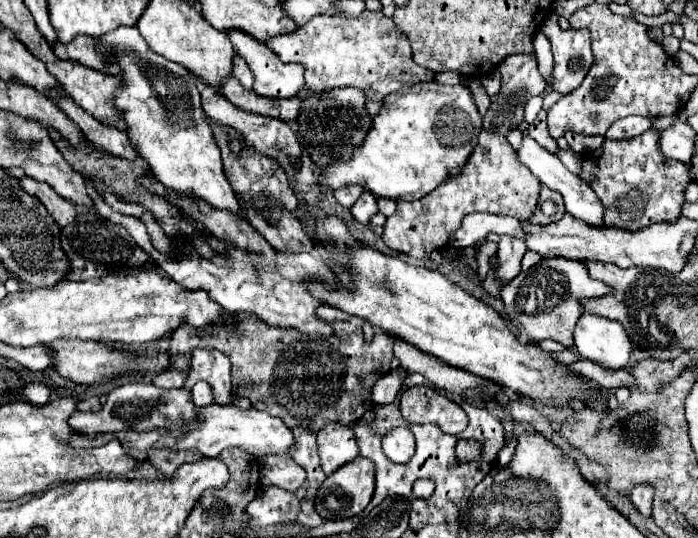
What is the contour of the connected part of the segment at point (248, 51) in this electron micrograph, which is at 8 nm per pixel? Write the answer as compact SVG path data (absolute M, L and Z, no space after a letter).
M226 31L228 39L234 45L234 51L248 63L252 75L254 75L254 91L262 97L278 97L288 99L298 95L300 87L304 87L304 67L300 63L282 63L274 51L270 51L264 43L258 43L252 35L244 31Z

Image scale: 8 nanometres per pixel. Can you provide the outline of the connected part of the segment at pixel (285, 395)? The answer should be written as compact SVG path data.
M236 313L228 315L232 321L228 329L218 329L218 337L212 341L204 341L198 337L198 333L190 325L178 327L178 331L170 337L170 357L186 357L186 361L192 361L192 351L196 347L212 347L222 351L230 363L232 363L232 395L234 397L246 397L250 399L252 407L280 417L288 427L302 427L306 431L318 431L326 423L338 421L338 423L354 423L360 419L366 411L374 407L372 403L372 385L376 379L380 379L384 373L390 371L392 363L392 347L394 347L394 337L388 333L376 333L372 341L366 341L362 335L360 319L352 317L352 321L336 321L332 323L334 335L324 337L324 335L304 335L298 329L280 329L280 327L270 327L256 315L246 315L246 313Z

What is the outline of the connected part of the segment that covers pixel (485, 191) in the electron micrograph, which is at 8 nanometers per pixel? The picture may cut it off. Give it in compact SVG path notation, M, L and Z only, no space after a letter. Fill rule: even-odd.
M482 131L478 137L478 145L474 147L462 173L450 179L450 183L438 187L438 191L426 195L424 199L410 203L400 201L396 213L388 217L384 225L382 239L390 249L410 259L428 261L432 251L448 245L466 215L480 211L504 217L508 215L524 221L538 205L538 191L538 179L532 175L532 171L528 171L528 167L524 167L524 163L520 163L518 153L512 149L506 137Z

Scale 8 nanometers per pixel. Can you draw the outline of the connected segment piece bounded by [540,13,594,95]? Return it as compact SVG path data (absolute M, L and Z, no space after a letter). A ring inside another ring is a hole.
M548 15L540 31L550 39L554 53L554 89L562 95L574 91L594 63L592 39L586 29L562 31L558 15Z

